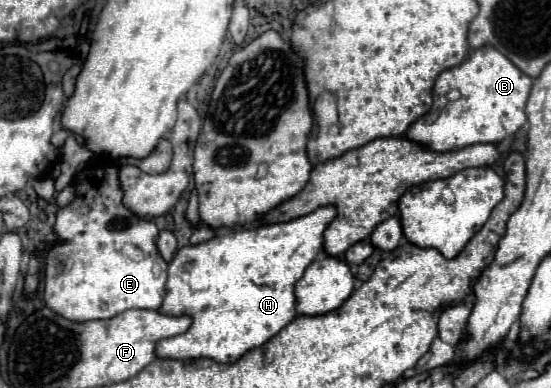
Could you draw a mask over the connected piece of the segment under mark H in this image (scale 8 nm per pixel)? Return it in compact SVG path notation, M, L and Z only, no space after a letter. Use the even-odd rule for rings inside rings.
M330 205L330 207L320 207L288 223L222 229L210 241L182 247L174 255L172 263L168 265L166 297L158 311L162 315L172 315L172 317L188 315L192 319L192 325L182 335L158 341L156 357L160 359L204 357L204 359L214 359L216 363L234 363L234 359L240 359L246 351L254 347L262 347L262 343L274 337L282 327L286 327L296 317L294 285L304 275L306 267L314 261L316 253L322 251L322 233L334 217L336 217L336 209Z

